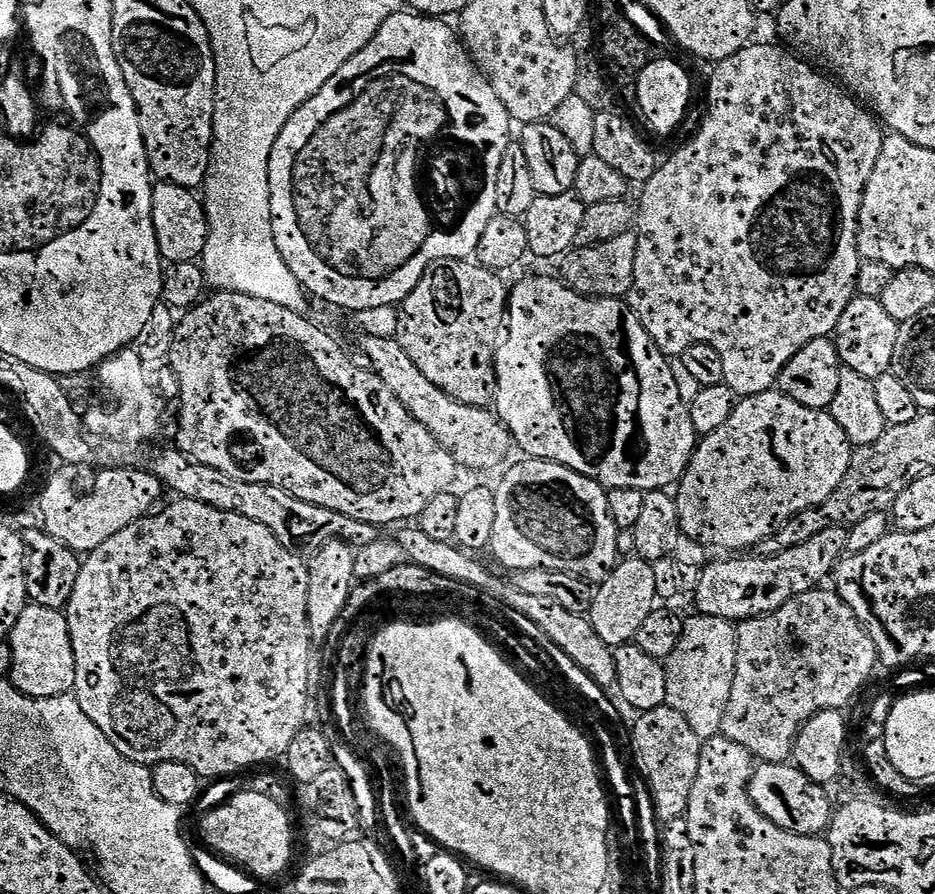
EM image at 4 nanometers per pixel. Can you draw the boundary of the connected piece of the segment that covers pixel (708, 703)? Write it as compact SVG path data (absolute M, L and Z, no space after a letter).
M696 616L687 617L684 620L684 633L672 655L667 657L666 671L668 683L674 686L674 692L680 696L688 696L689 700L696 703L700 708L723 709L727 705L734 678L736 677L736 629L737 625L731 620L723 620L717 616Z

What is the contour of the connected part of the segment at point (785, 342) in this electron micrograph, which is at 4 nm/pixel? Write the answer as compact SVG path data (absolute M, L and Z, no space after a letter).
M749 43L747 48L738 50L737 53L731 54L730 58L719 61L715 65L716 68L712 72L712 77L708 80L708 113L704 116L704 121L700 124L700 129L696 132L696 137L689 144L684 144L672 157L665 159L661 163L659 170L654 174L654 178L650 178L643 184L638 206L644 209L644 220L648 220L648 228L642 234L640 240L640 251L636 254L636 265L634 266L634 280L630 293L631 301L635 304L637 311L644 315L645 321L650 323L648 332L652 335L659 348L664 354L670 358L681 357L685 350L696 344L712 344L720 352L723 358L723 376L724 381L739 397L756 396L758 393L769 391L779 381L780 371L786 366L786 362L790 362L790 358L794 358L794 354L798 354L798 350L802 350L802 346L806 346L810 342L814 342L823 336L831 337L837 331L843 312L854 304L852 295L856 292L856 279L860 276L860 264L862 265L862 257L860 247L856 241L856 226L860 218L860 201L864 199L864 188L868 184L870 174L874 170L874 166L878 162L878 154L882 154L882 146L886 135L885 129L882 127L881 121L851 91L845 90L831 75L823 76L818 69L812 64L807 64L800 56L795 56L792 52L787 52L784 48L779 48L776 44L756 44Z

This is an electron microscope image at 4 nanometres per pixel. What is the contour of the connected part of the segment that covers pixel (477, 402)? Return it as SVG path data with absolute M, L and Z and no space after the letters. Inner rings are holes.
M439 260L422 274L418 286L405 298L399 309L398 339L406 354L413 359L422 374L436 387L440 387L458 403L488 408L496 399L495 356L498 347L496 335L500 323L505 323L509 307L509 289L499 280L497 273L468 260Z

